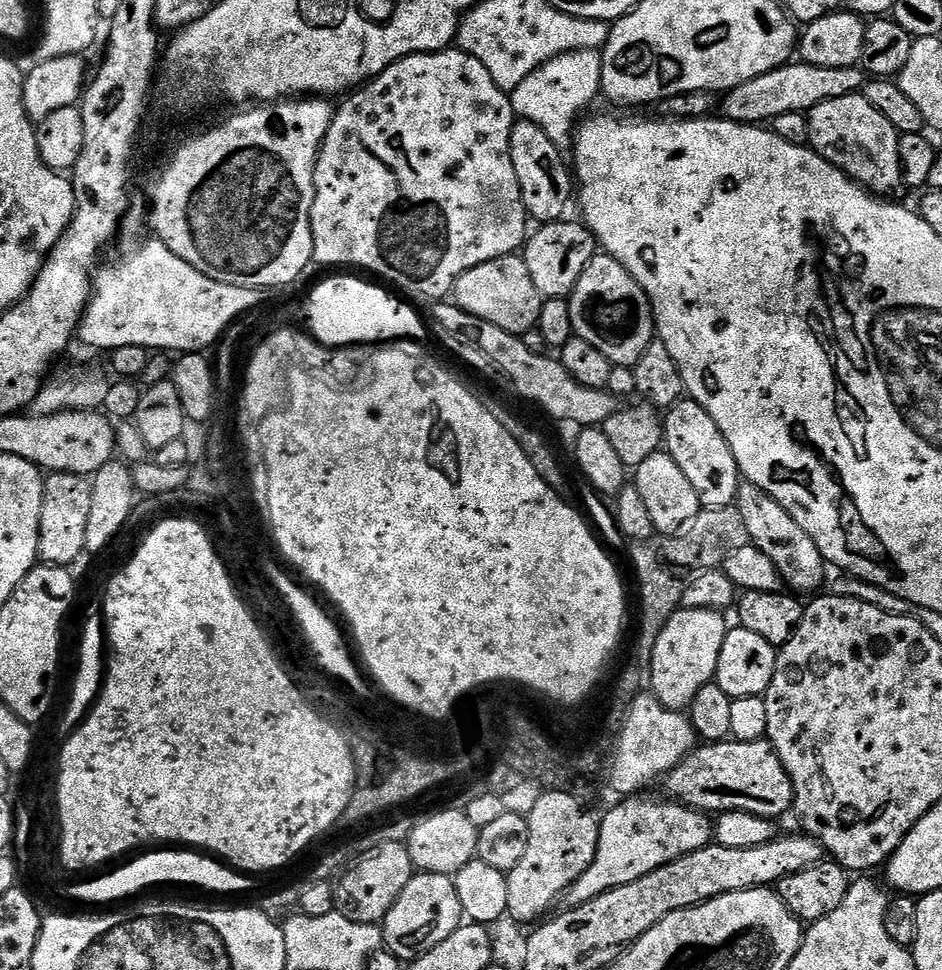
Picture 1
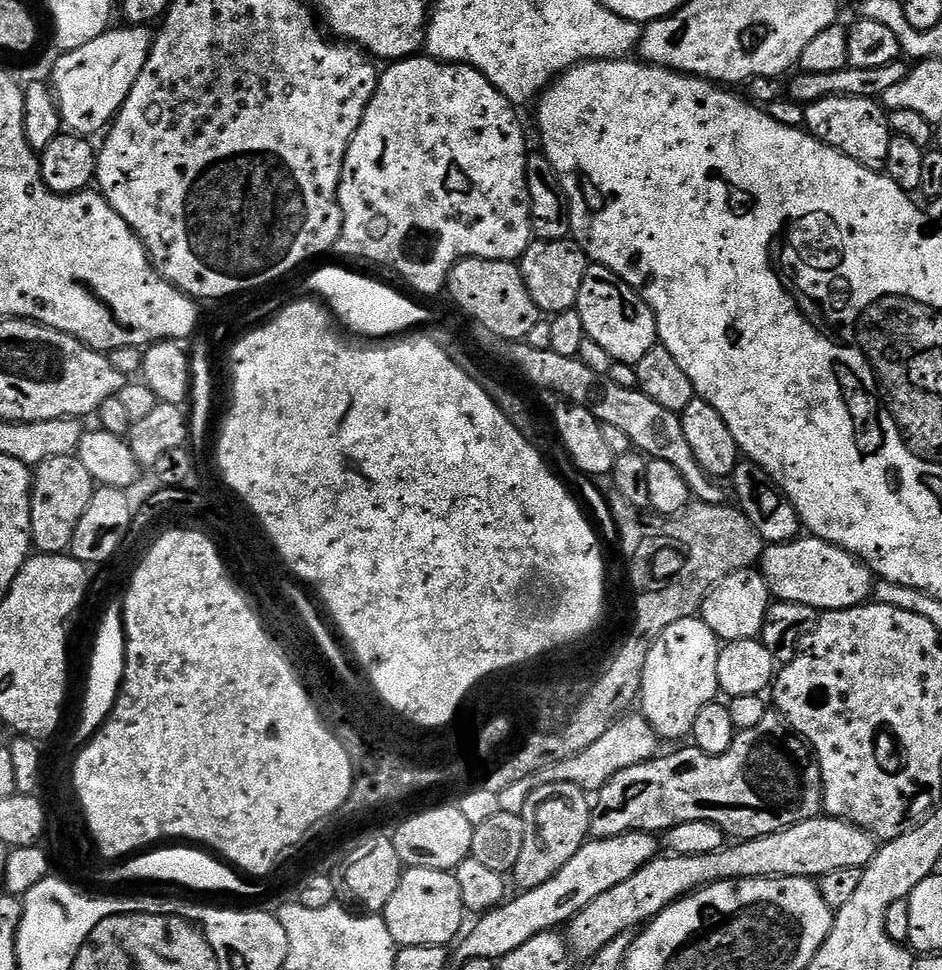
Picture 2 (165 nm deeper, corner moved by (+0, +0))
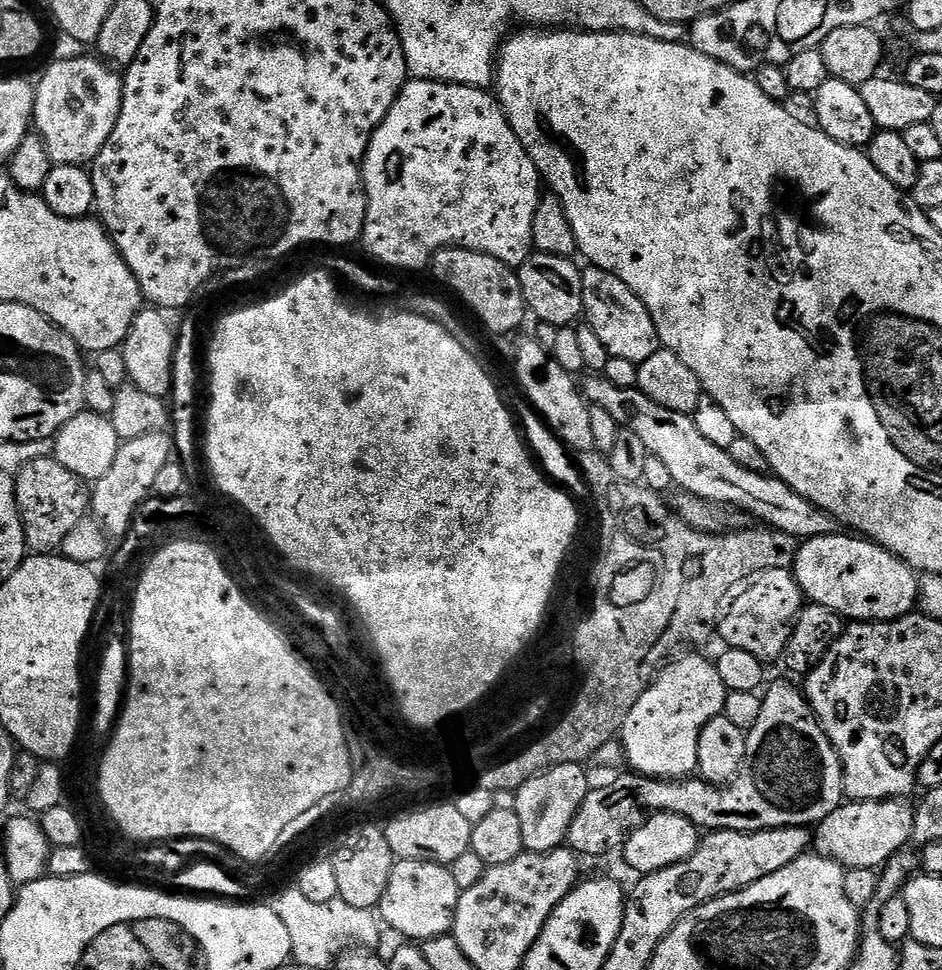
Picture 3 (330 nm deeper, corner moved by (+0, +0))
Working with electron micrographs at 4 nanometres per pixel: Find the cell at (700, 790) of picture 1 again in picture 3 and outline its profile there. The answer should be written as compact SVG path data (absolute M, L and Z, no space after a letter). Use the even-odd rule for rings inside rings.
M776 680L769 683L762 692L762 711L758 714L758 722L748 729L744 741L746 754L742 766L734 779L726 786L709 784L703 778L657 779L655 776L627 774L604 784L601 788L593 787L588 793L586 802L574 814L574 822L570 822L570 834L566 841L577 856L600 856L603 852L612 852L621 847L628 839L633 827L632 812L645 808L645 813L673 812L682 814L693 820L701 830L734 830L735 832L761 832L771 828L803 828L815 826L831 814L835 808L845 803L844 767L840 761L838 750L830 742L830 738L822 730L816 720L814 710L808 705L803 691L796 688L788 680Z

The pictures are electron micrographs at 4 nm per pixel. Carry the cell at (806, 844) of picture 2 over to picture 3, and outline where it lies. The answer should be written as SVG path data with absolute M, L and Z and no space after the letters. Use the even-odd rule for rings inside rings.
M904 798L894 800L854 800L845 802L839 808L835 808L831 814L814 828L814 848L819 855L829 856L831 860L836 860L845 868L857 868L866 866L867 868L883 869L891 856L903 851L910 842L912 831L914 830L914 818L916 809Z

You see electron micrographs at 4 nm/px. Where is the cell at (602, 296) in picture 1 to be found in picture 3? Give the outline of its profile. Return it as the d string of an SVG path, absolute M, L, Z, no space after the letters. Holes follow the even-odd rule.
M585 267L582 272L582 298L584 299L584 315L587 327L598 334L602 346L606 346L609 356L627 358L637 366L646 362L650 354L654 354L658 347L656 327L646 310L646 306L614 274L601 268Z

